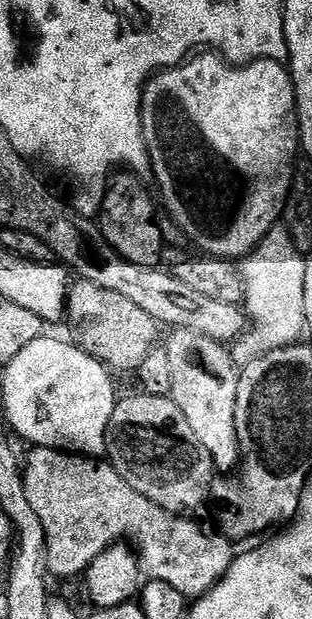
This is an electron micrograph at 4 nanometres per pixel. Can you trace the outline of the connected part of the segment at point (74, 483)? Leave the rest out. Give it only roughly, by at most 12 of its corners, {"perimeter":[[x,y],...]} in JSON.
{"perimeter":[[30,449],[25,494],[52,577],[129,542],[198,598],[237,552],[103,458]]}

